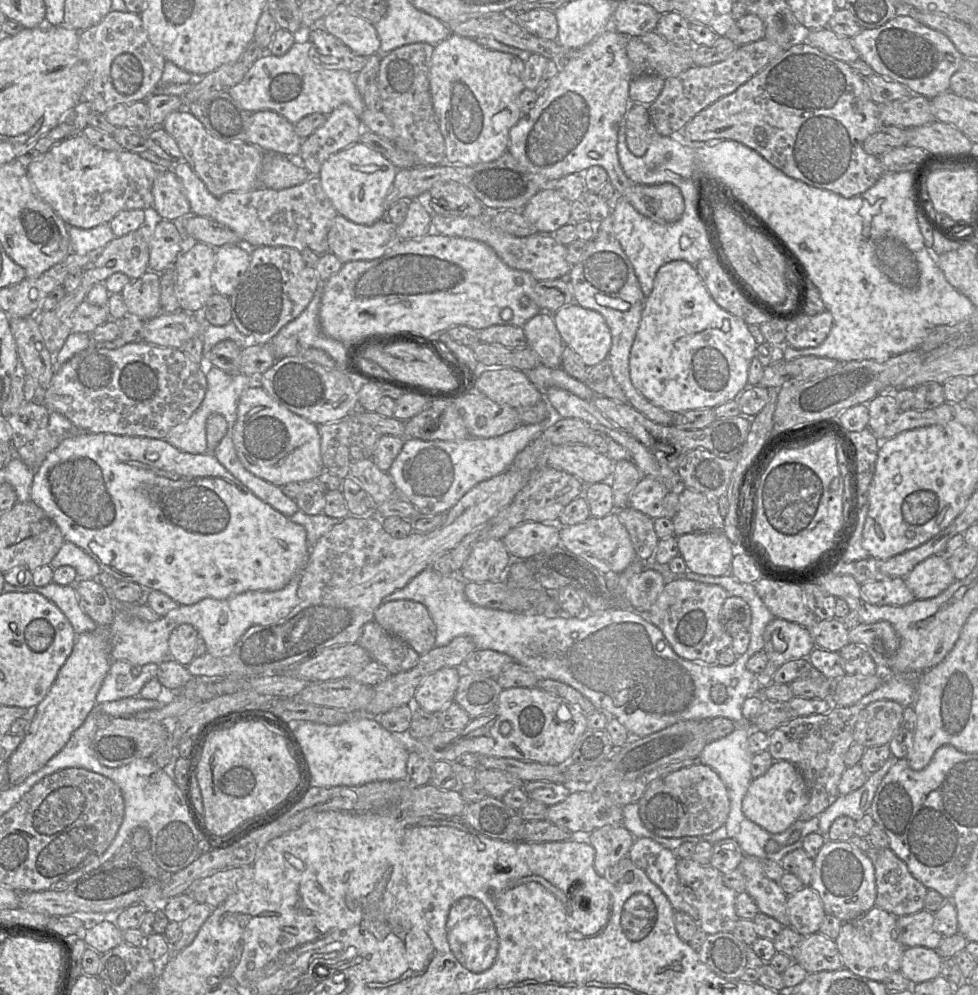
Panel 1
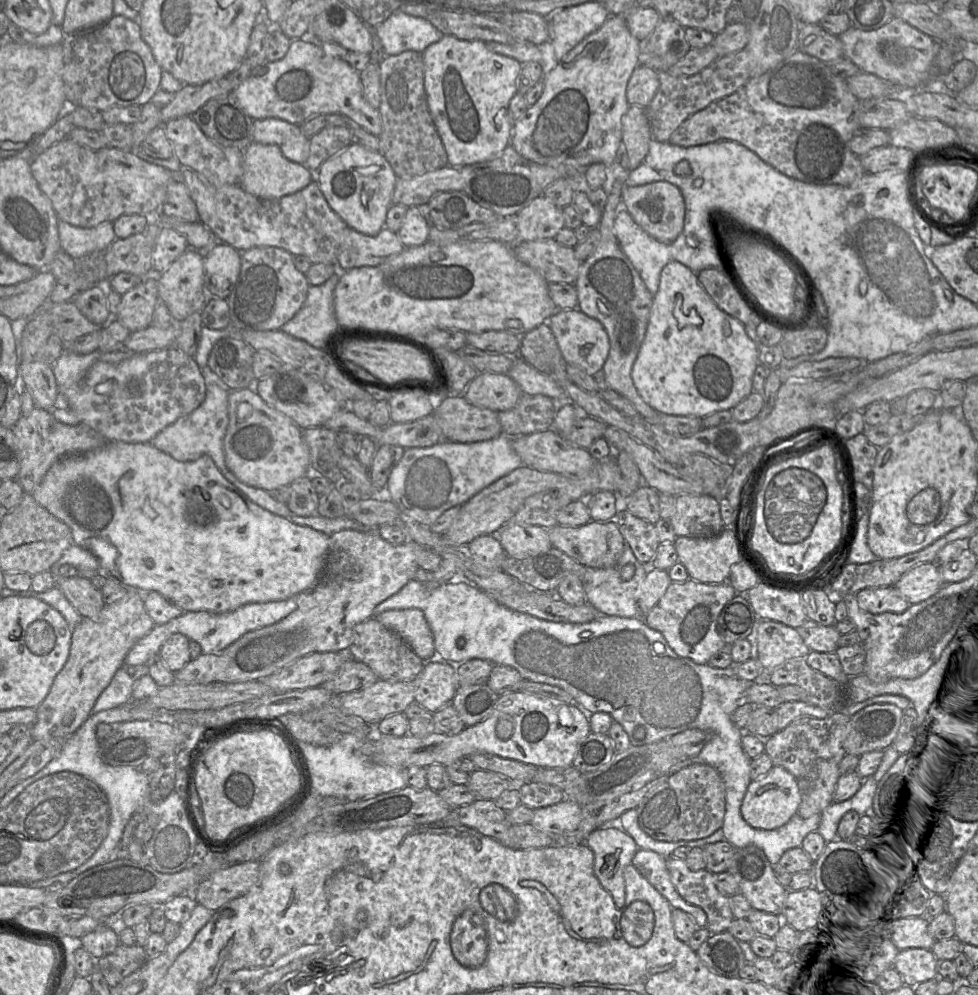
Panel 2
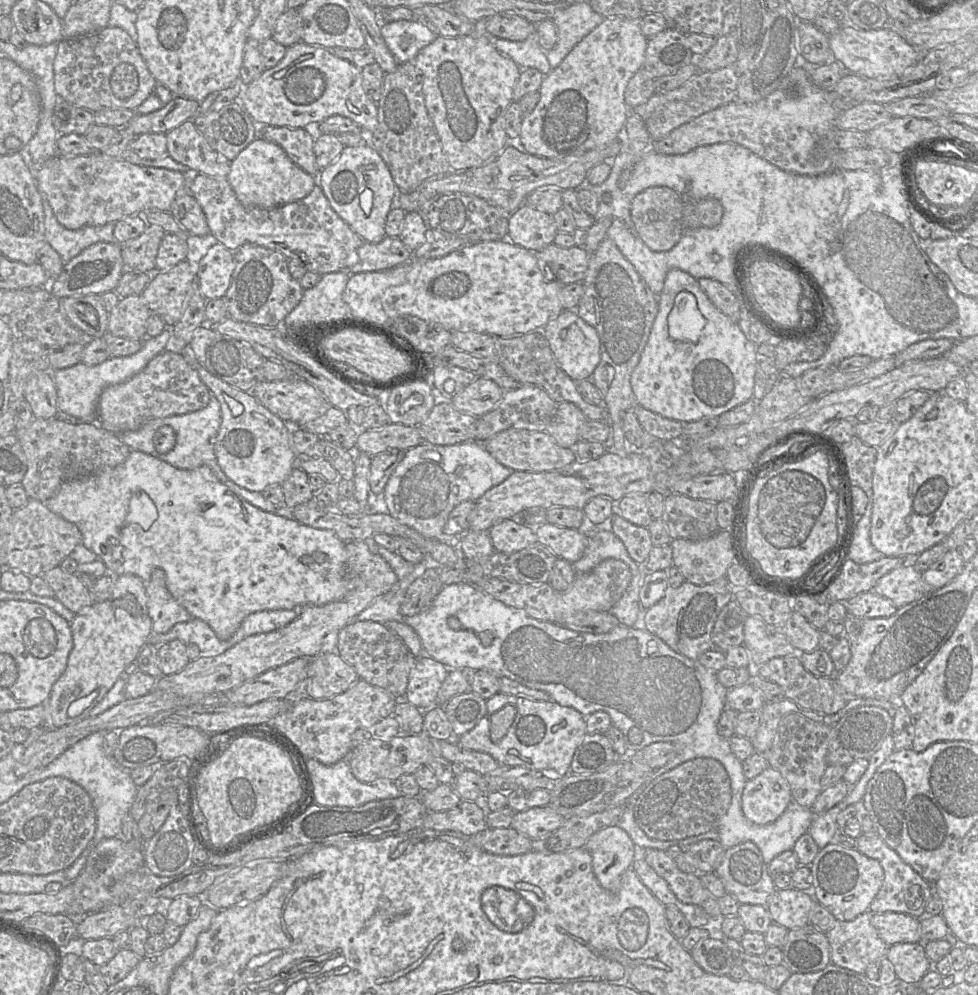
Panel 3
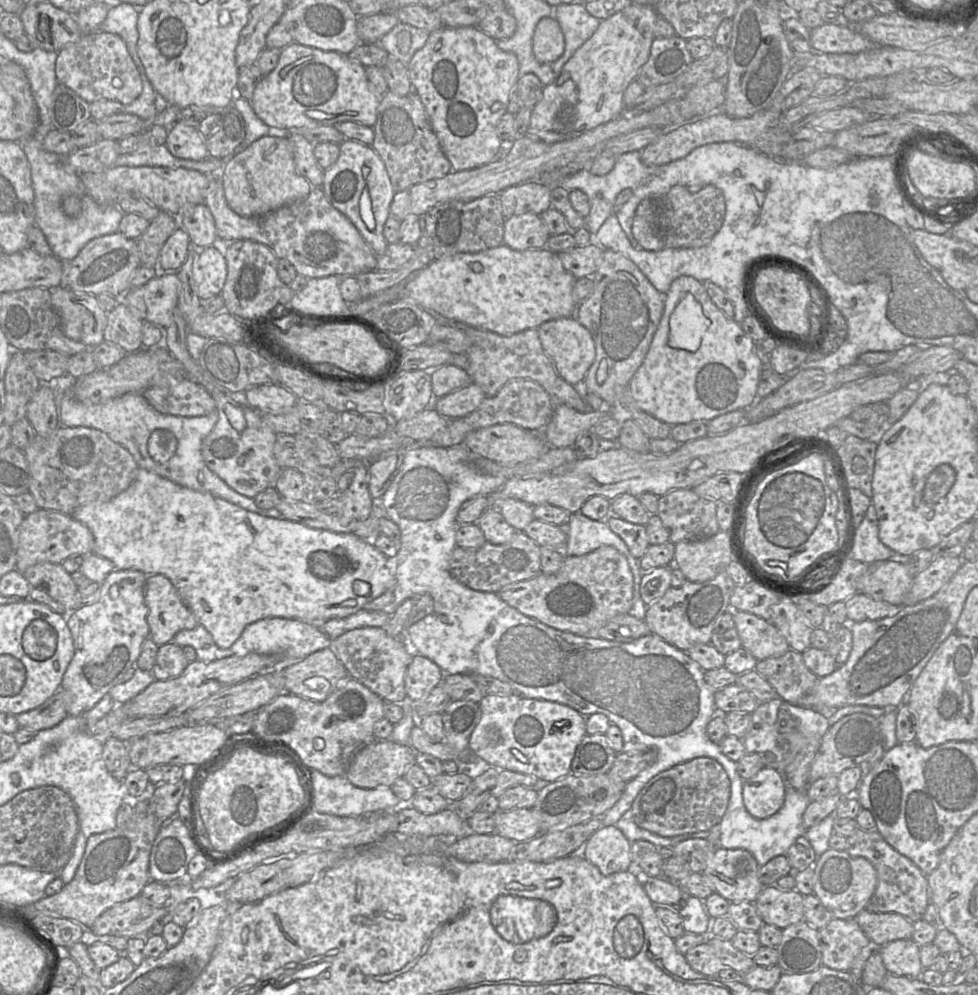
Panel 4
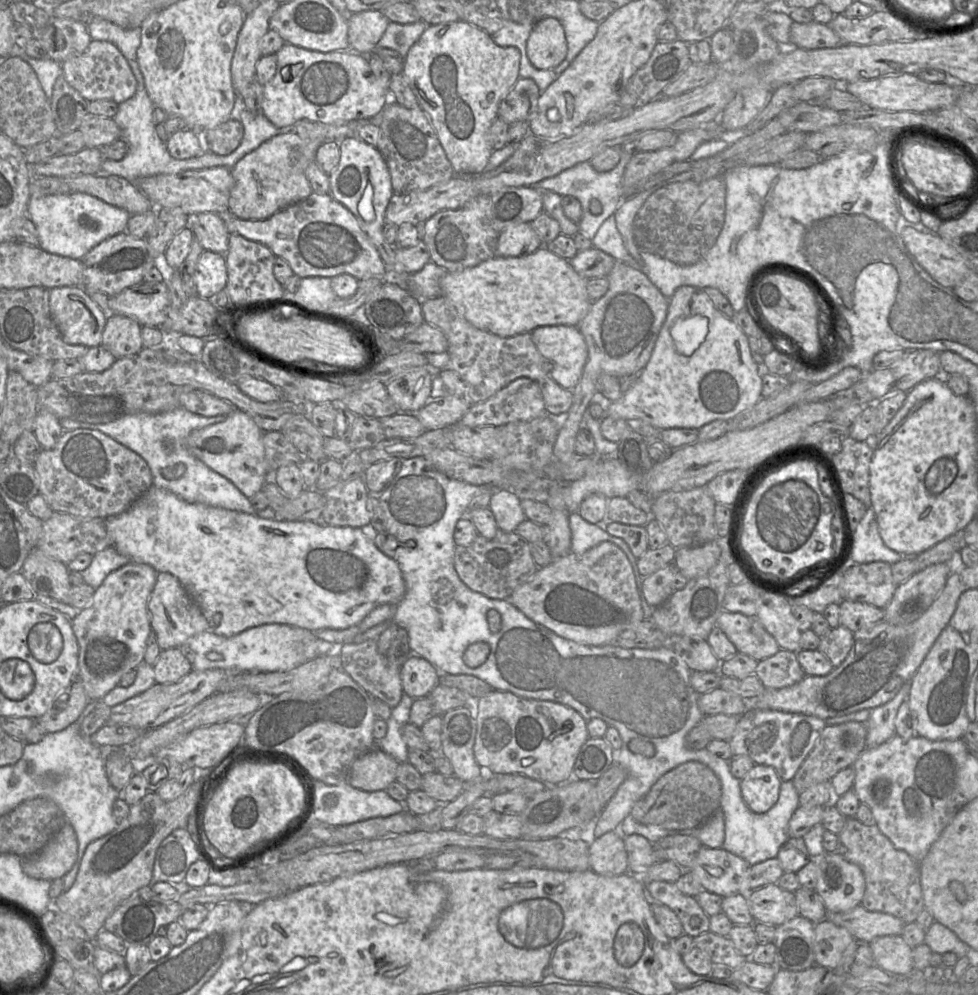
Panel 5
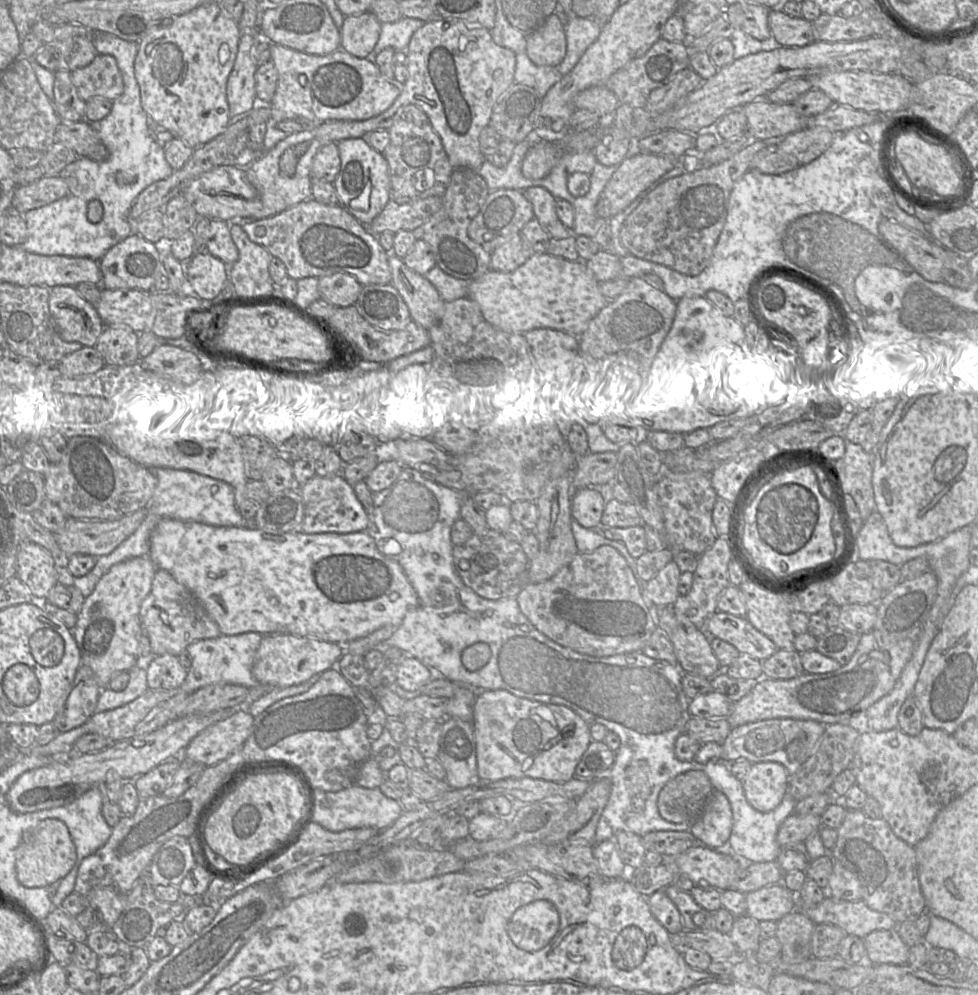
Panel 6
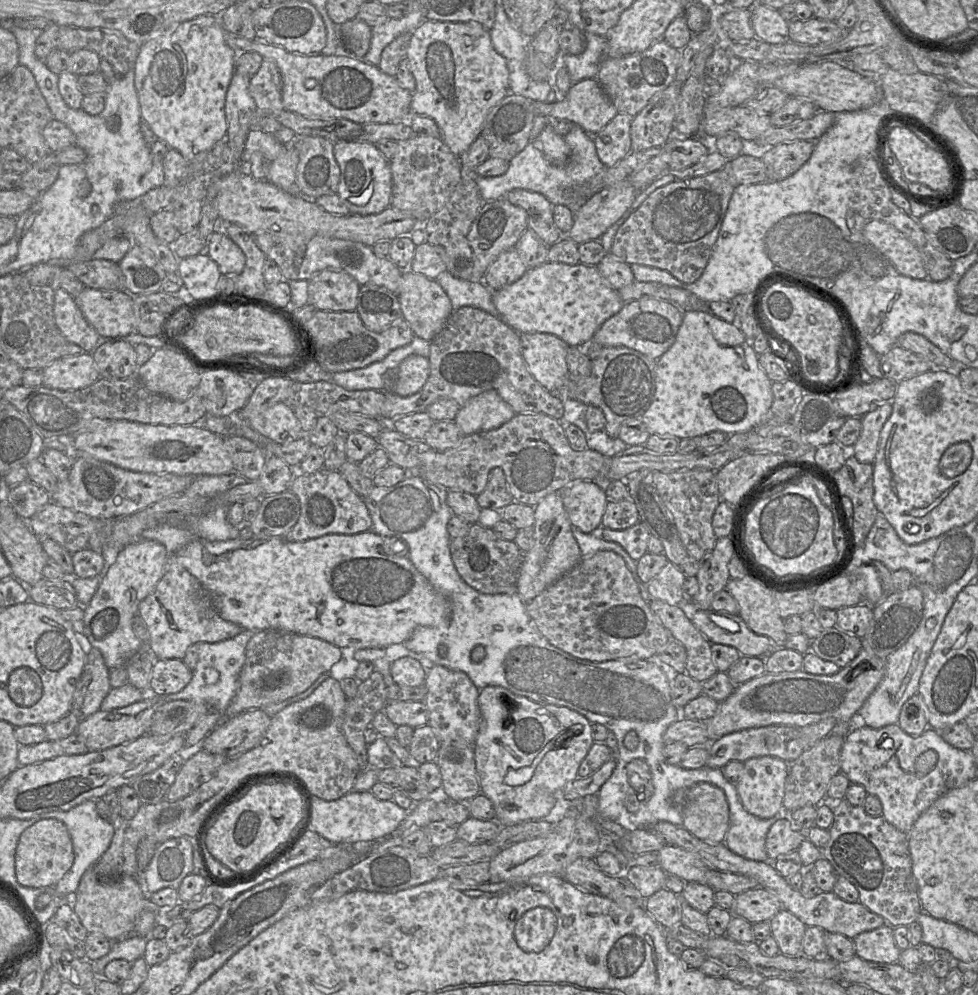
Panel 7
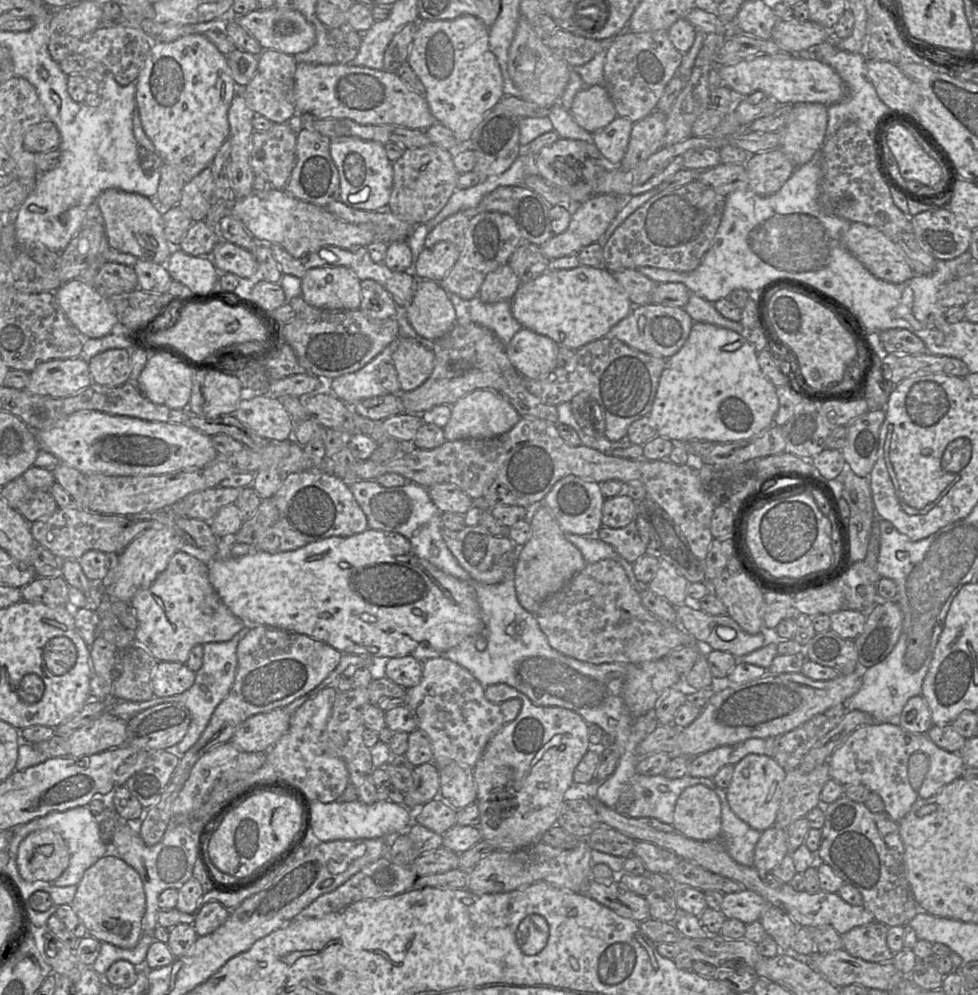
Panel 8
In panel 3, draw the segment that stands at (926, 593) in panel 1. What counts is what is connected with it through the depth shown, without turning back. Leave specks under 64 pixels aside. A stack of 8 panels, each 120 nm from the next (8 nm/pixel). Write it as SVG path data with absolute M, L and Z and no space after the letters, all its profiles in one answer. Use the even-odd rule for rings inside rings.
M902 565L880 578L873 591L902 608L924 594L922 572L914 565Z

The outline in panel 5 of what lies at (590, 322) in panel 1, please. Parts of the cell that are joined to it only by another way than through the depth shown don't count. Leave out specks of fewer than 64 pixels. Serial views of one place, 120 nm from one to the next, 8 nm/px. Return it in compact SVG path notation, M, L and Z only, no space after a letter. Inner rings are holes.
M576 326L538 327L531 332L532 341L550 363L550 375L562 388L573 391L588 358L583 335Z

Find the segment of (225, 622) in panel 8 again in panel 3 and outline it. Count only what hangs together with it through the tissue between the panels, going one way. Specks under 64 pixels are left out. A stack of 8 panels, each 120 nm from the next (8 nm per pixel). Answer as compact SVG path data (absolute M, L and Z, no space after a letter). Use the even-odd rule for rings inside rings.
M155 569L152 572L150 580L145 583L145 592L154 634L166 633L175 624L193 618L168 591L165 572L162 569Z

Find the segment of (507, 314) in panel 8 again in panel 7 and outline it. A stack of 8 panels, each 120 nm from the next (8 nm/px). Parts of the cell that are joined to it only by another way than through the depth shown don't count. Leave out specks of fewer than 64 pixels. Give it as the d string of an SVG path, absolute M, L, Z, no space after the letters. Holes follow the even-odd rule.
M447 270L439 274L436 281L450 299L453 311L464 306L472 306L500 317L492 301L492 291L483 281L472 282L458 279Z

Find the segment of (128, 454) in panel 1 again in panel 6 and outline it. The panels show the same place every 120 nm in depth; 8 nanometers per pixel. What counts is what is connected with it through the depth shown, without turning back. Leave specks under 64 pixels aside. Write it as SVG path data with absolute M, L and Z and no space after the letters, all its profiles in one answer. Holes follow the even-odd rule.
M163 517L151 534L148 556L157 569L169 572L178 583L192 592L210 618L216 622L222 635L237 635L246 632L258 632L262 635L290 633L343 644L365 637L383 626L398 627L406 613L419 605L418 596L407 579L403 568L397 561L381 554L377 549L374 538L366 532L307 534L300 530L295 530L283 534L269 534L258 528L212 526L200 522Z

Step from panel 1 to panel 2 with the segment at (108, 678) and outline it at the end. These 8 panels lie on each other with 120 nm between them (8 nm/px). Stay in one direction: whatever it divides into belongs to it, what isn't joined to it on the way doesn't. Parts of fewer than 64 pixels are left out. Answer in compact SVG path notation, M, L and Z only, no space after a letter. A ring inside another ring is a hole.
M126 665L119 668L109 685L98 697L92 713L119 707L132 701L134 682L140 677L149 674L147 665L135 666L136 672L130 676L126 671Z

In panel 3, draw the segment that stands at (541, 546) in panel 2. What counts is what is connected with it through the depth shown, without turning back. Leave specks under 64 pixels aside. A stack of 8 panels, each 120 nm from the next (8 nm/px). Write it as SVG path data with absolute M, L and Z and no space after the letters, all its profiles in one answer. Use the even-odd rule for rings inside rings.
M504 519L488 530L496 552L511 554L538 542L535 527L520 521Z

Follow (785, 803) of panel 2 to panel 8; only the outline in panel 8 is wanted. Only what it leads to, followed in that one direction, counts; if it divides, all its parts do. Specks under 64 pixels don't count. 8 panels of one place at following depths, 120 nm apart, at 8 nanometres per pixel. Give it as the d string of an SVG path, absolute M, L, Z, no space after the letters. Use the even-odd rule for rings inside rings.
M748 754L734 765L733 776L726 789L732 811L751 828L763 832L774 826L780 806L786 771L766 755Z

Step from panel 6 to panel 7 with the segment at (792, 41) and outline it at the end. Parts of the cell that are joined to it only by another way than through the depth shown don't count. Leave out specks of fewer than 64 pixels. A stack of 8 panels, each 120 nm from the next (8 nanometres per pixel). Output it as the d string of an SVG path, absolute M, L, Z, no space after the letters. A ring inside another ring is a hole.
M757 2L751 8L751 25L756 37L772 44L782 44L790 41L789 22L785 20L779 10L766 6L762 2Z

